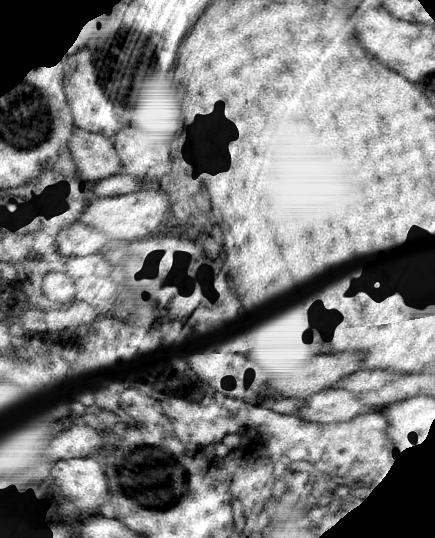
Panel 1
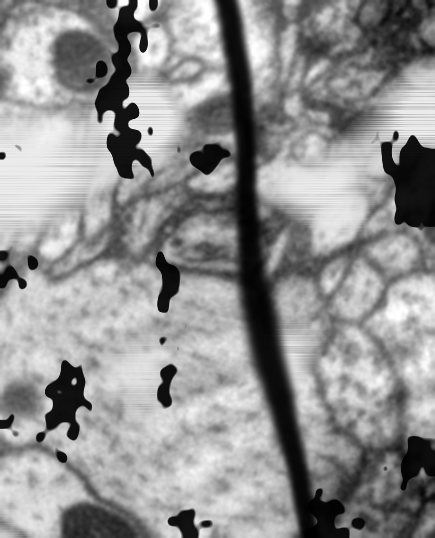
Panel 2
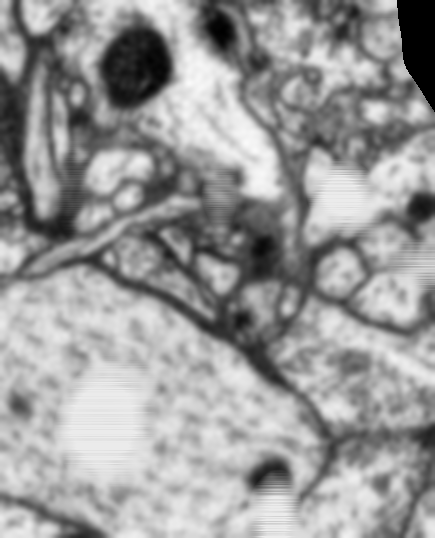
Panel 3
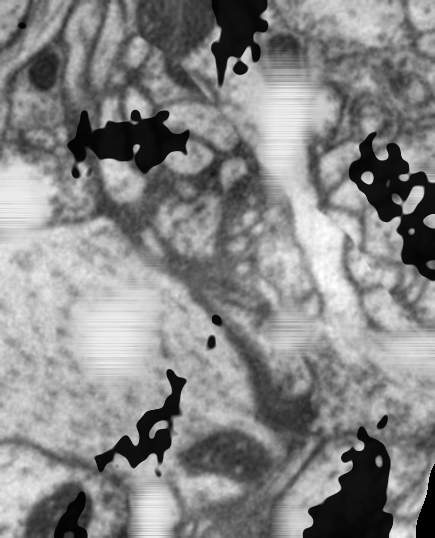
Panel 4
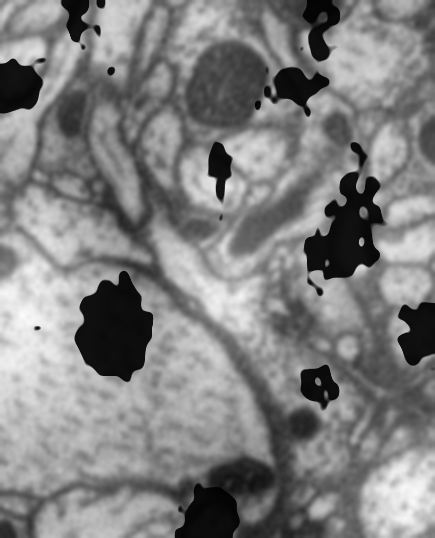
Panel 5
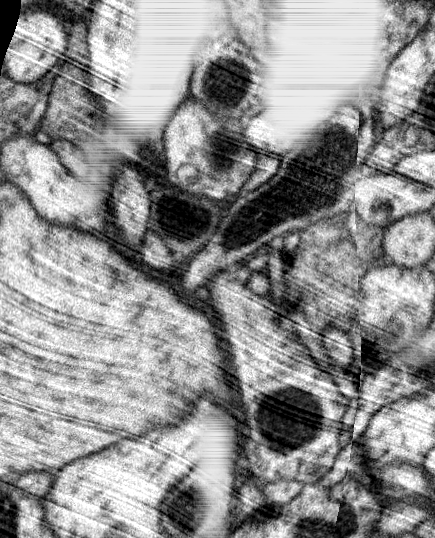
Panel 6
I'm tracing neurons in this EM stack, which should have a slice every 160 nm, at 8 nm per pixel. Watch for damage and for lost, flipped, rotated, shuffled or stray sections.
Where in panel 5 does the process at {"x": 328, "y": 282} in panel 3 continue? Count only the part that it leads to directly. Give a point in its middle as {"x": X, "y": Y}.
{"x": 401, "y": 287}

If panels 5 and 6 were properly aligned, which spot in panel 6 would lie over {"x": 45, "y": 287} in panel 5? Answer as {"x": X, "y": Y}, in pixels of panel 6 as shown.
{"x": 42, "y": 274}

